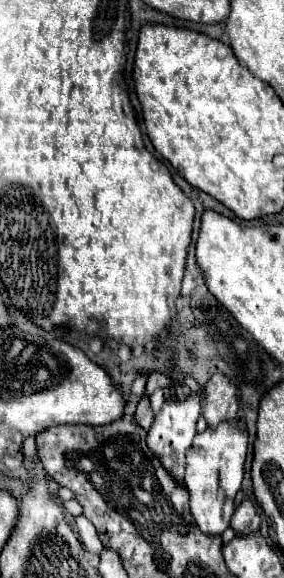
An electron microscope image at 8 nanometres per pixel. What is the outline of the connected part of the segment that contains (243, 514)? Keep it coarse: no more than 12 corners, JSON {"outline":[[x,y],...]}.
{"outline":[[245,495],[235,507],[231,529],[251,535],[259,531],[261,517],[253,497]]}

